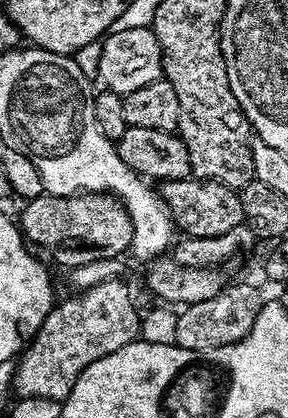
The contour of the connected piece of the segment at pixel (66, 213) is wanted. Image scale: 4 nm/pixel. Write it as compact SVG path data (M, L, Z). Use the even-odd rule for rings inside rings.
M84 192L81 196L51 196L43 194L34 200L25 201L26 209L20 219L20 231L31 245L39 244L46 252L51 252L67 269L74 269L78 265L90 266L97 260L110 260L122 251L130 248L134 237L132 218L122 202L111 196L109 192Z

